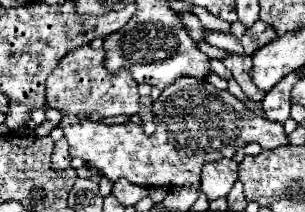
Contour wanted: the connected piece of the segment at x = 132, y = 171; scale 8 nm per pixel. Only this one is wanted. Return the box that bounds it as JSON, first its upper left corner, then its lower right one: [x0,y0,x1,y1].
[60,77,288,189]

